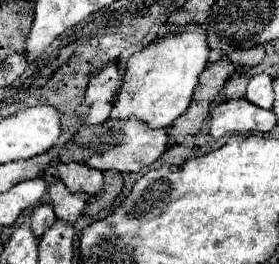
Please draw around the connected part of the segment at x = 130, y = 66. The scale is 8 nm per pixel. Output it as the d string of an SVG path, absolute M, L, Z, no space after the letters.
M185 24L179 34L159 38L135 52L127 62L121 92L113 104L111 118L135 116L151 124L151 128L171 126L173 120L187 110L193 90L199 84L199 76L207 66L209 52L211 48L207 44L207 34L199 24Z

